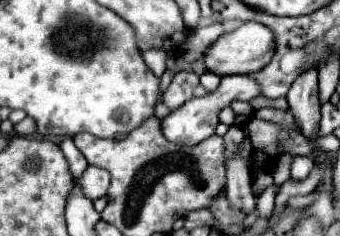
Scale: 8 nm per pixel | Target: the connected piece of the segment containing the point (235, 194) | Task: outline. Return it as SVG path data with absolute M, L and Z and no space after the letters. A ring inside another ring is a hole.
M231 127L225 135L225 167L227 167L227 197L235 209L243 209L251 213L255 209L255 197L251 195L251 171L249 165L239 155L241 141L245 133L243 129Z

